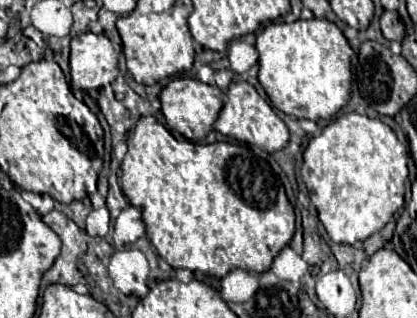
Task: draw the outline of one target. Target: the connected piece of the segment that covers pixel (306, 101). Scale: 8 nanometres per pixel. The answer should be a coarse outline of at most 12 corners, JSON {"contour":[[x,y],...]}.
{"contour":[[325,19],[257,35],[275,109],[327,121],[349,101],[353,51]]}

